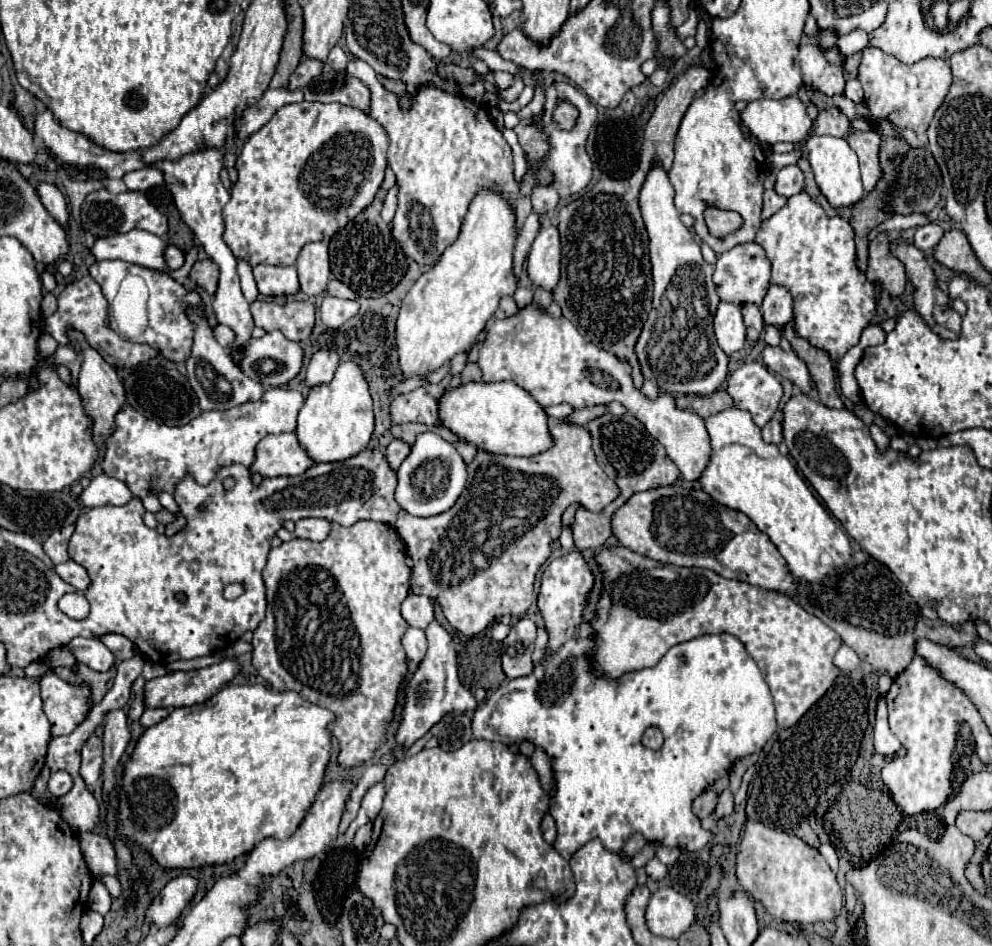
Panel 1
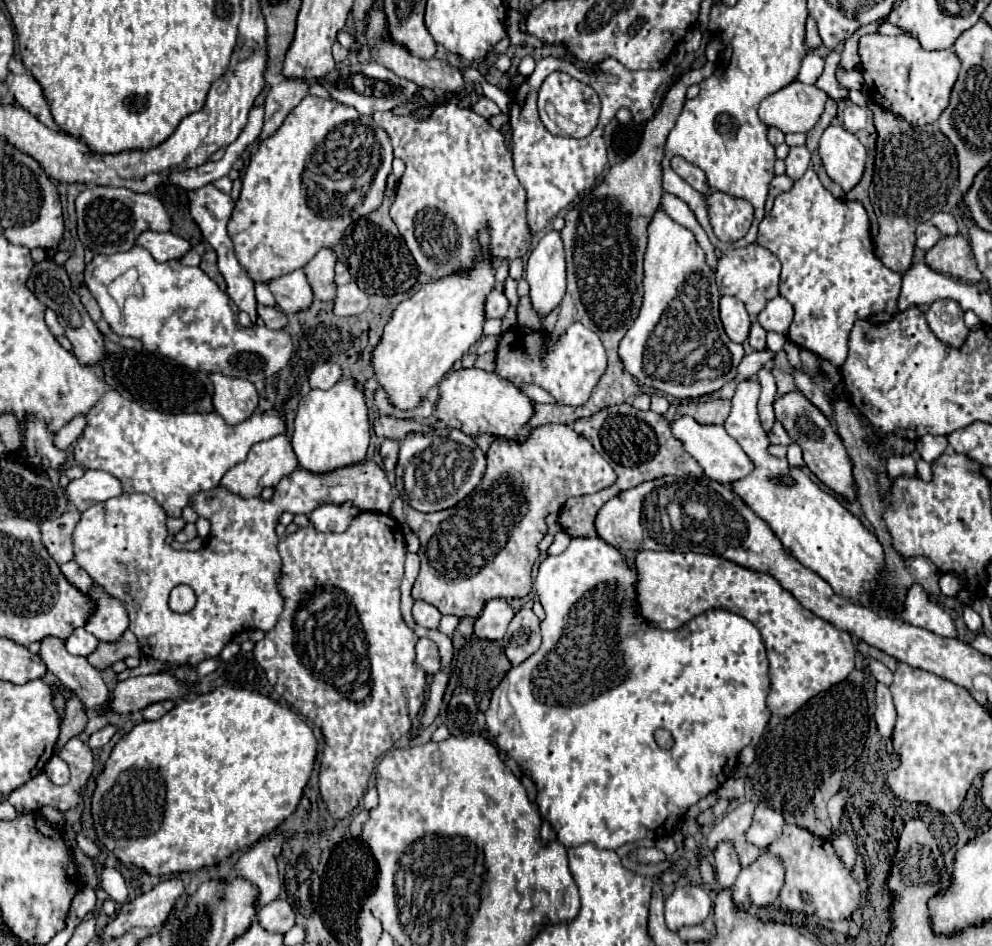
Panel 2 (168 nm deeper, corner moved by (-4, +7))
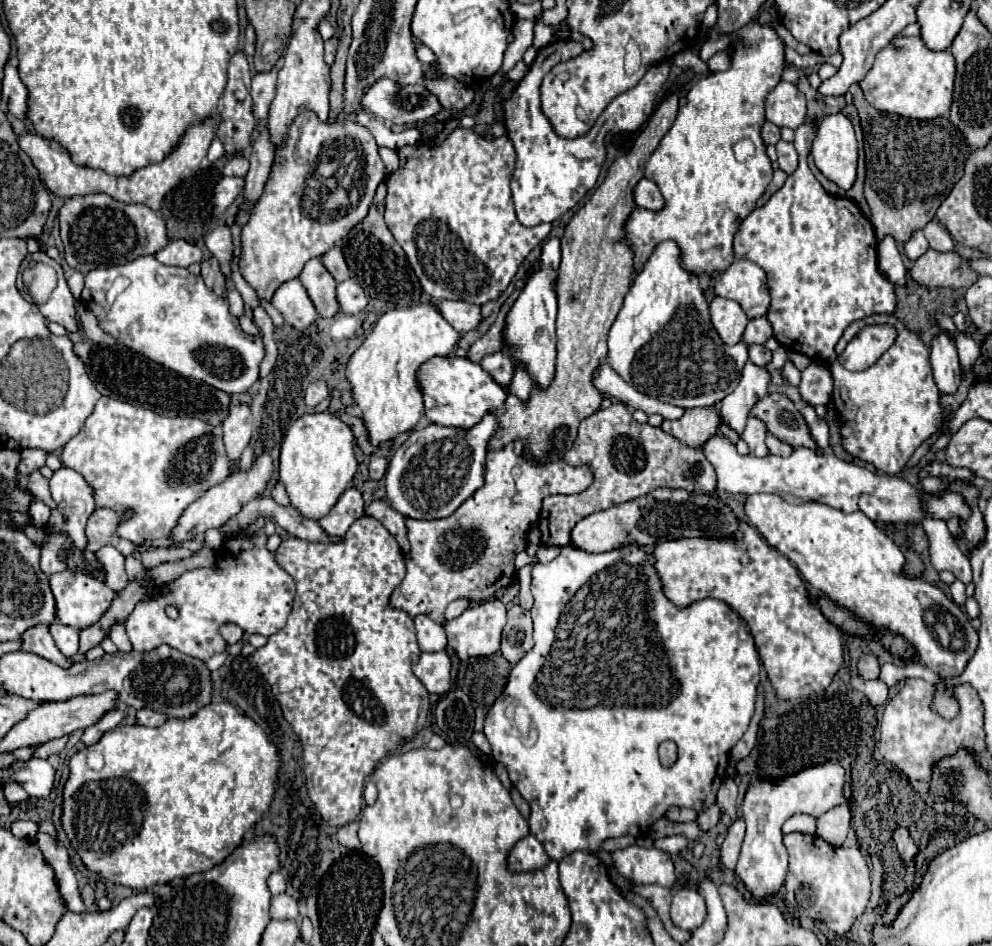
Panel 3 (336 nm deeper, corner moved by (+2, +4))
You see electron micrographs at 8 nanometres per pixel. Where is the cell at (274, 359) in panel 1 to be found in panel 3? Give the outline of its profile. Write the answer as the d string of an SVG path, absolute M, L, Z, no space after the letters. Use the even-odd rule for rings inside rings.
M152 255L138 257L126 265L110 267L110 269L94 269L86 275L86 285L82 291L84 303L94 303L96 317L100 321L100 327L110 333L114 339L124 343L136 353L146 355L148 359L192 379L200 379L216 389L222 389L226 393L244 393L248 391L254 381L258 379L258 369L264 359L264 343L260 337L252 337L240 329L239 321L228 309L228 299L218 297L212 289L208 289L200 275L188 273L184 267L168 267L158 263ZM116 277L128 277L132 283L130 287L116 297L116 301L108 307L106 305L106 291L112 287Z

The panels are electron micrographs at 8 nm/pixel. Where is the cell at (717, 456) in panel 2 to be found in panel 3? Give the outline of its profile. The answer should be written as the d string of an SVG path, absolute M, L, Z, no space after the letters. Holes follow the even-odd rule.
M716 433L700 447L706 453L706 459L714 465L718 491L728 491L734 495L748 495L748 493L778 493L788 503L806 503L818 501L826 503L834 509L842 509L846 513L862 511L872 521L890 521L890 523L920 523L926 517L926 507L930 507L930 515L936 519L948 517L968 517L970 509L964 499L956 493L944 491L940 497L936 495L918 495L918 489L910 483L902 481L898 475L882 475L872 473L866 467L848 463L838 459L832 451L810 451L806 447L796 447L790 457L766 455L766 457L752 457L740 455L736 445Z

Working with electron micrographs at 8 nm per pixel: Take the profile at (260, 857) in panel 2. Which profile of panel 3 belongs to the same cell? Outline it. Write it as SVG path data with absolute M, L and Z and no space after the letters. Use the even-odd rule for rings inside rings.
M272 873L272 875L268 877L268 889L270 889L270 893L272 893L272 895L284 893L286 885L284 885L284 879L282 879L282 875L280 875L280 873Z

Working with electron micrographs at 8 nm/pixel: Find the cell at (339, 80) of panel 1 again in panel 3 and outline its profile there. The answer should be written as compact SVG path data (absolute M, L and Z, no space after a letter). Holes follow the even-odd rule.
M388 77L374 81L366 89L362 95L362 107L396 125L424 121L442 109L438 99L426 91L422 83L400 85Z

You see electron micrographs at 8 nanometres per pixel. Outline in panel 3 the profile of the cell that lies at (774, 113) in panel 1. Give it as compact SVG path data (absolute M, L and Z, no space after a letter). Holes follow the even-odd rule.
M780 81L766 97L766 121L798 129L806 121L806 99L792 83Z

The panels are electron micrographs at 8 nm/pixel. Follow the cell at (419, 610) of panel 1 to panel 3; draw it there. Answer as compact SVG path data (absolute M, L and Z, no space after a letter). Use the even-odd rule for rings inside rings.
M416 615L414 625L418 635L418 645L422 651L442 651L446 647L446 635L442 625L434 623L426 615Z

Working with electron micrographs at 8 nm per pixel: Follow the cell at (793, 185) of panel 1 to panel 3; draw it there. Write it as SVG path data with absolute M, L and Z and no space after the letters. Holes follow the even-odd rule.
M778 141L776 151L778 151L778 165L780 165L780 169L786 175L794 173L794 169L798 167L798 153L796 153L794 145L786 143L786 141Z

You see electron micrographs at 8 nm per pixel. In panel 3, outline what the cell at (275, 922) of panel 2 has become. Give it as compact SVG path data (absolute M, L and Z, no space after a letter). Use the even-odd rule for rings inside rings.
M280 893L280 895L272 897L270 917L272 919L296 919L298 917L298 903L292 897L288 897L286 893Z

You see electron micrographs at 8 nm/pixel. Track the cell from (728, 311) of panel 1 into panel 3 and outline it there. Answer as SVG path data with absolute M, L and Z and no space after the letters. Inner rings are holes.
M714 297L714 301L710 303L710 317L714 329L726 345L736 345L738 341L742 341L748 317L736 301Z

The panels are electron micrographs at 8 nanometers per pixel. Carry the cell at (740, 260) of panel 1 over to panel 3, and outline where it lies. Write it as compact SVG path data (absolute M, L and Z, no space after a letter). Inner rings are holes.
M736 259L724 269L714 279L714 293L736 301L750 319L762 317L770 307L766 273L750 259Z

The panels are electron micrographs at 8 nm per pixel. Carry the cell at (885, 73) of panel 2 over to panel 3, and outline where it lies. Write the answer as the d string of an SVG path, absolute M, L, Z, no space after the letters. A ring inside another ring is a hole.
M894 37L890 45L878 51L878 57L866 77L860 81L864 97L880 111L908 119L948 117L954 89L956 61L950 51L930 51L920 37Z

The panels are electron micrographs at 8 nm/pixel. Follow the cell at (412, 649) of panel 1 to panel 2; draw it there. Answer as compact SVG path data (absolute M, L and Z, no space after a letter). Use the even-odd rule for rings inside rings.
M420 638L416 644L416 662L426 674L430 674L430 676L438 674L442 670L442 664L440 664L440 654L438 654L436 642L432 642L428 638Z

